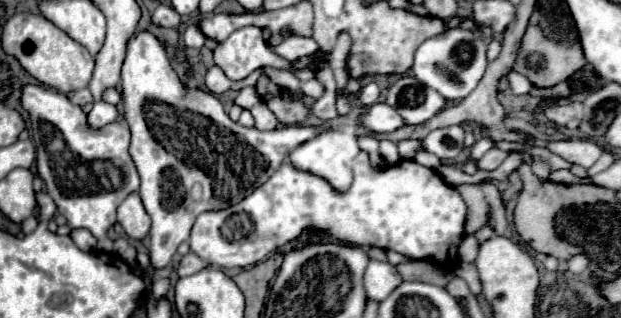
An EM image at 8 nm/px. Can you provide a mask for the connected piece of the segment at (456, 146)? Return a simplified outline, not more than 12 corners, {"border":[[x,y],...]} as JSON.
{"border":[[463,127],[431,131],[423,147],[441,161],[463,155]]}

